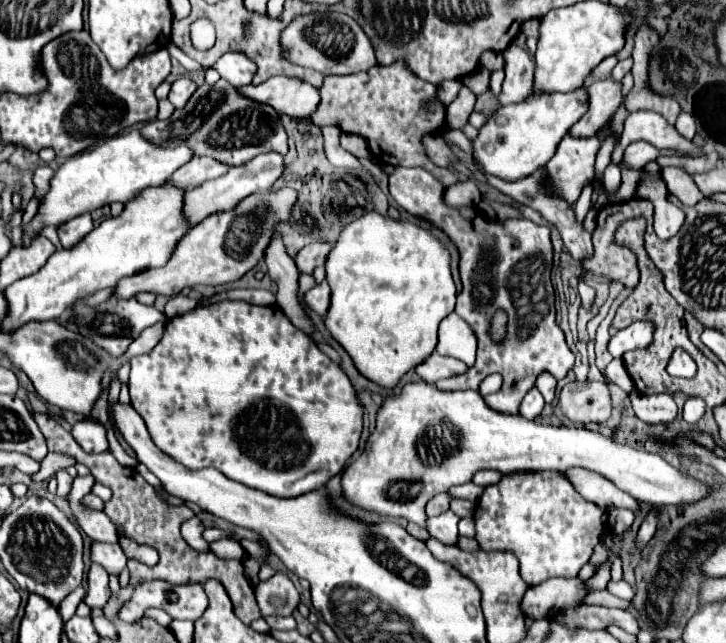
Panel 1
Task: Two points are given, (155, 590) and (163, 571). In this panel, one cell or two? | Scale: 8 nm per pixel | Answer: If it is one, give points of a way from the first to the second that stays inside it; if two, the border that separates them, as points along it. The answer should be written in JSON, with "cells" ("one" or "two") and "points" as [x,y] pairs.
{"cells":"two","points":[[125,622],[119,618],[120,611],[130,601],[136,587],[143,582],[160,580],[176,585],[203,584]]}

